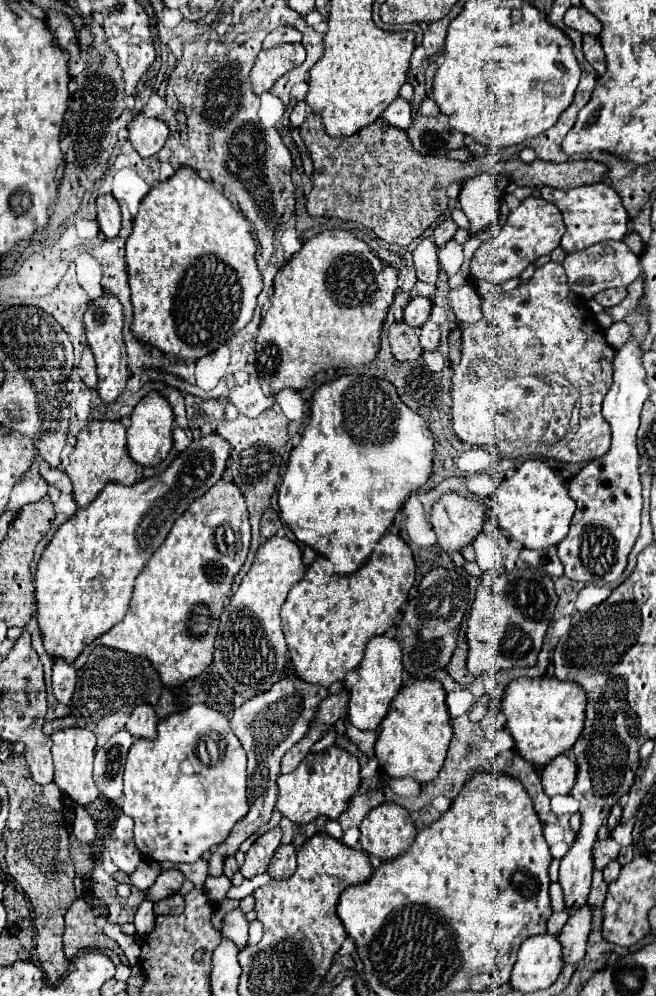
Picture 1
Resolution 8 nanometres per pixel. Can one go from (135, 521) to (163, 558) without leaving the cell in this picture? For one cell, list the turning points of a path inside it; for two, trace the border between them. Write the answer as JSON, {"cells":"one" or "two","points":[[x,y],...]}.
{"cells":"two","points":[[130,602],[137,576],[143,571],[143,568],[153,557],[157,548],[163,544],[173,524],[191,507],[191,504]]}

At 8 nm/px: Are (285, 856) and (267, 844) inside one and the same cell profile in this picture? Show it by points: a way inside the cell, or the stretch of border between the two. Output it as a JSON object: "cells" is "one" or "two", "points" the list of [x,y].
{"cells":"two","points":[[267,873],[268,867],[270,867],[271,860],[273,859],[273,856],[275,855],[277,848],[282,844]]}

